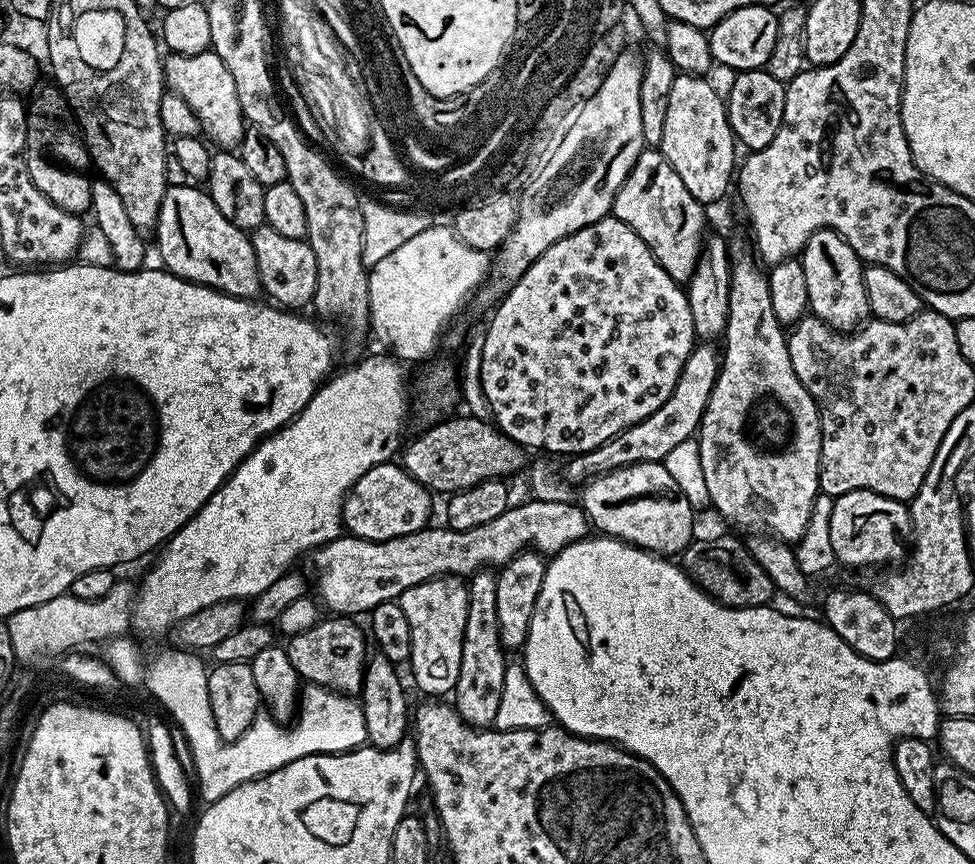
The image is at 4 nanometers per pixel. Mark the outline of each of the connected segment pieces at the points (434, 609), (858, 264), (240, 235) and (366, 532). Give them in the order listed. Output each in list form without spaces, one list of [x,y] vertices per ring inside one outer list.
[[[436,576],[433,580],[410,586],[398,601],[410,622],[410,669],[416,684],[432,698],[444,698],[453,691],[458,682],[458,665],[462,662],[462,634],[466,630],[466,610],[468,609],[468,586],[458,576]]]
[[[823,228],[821,232],[813,234],[810,242],[806,242],[802,259],[811,315],[837,330],[855,329],[869,315],[866,286],[863,282],[865,265],[860,256],[837,232]]]
[[[186,183],[182,186],[170,186],[164,191],[162,206],[158,210],[158,222],[154,229],[155,236],[156,244],[160,247],[160,256],[164,259],[163,267],[173,272],[175,276],[181,276],[183,280],[189,280],[195,284],[205,284],[208,288],[231,296],[256,298],[261,295],[258,262],[254,258],[254,246],[249,233],[227,220],[222,210],[214,206],[214,202],[203,187]]]
[[[399,463],[375,464],[344,497],[342,524],[351,535],[363,540],[389,540],[420,532],[429,527],[428,511],[433,493],[423,488]]]

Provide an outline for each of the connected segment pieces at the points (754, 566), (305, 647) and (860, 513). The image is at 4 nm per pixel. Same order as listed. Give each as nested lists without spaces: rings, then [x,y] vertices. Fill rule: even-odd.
[[[716,536],[713,540],[693,539],[682,553],[682,567],[699,584],[703,592],[708,593],[712,599],[719,600],[725,608],[762,608],[771,605],[772,596],[777,595],[770,574],[766,574],[766,570],[762,570],[762,566],[754,562],[747,543],[736,536]]]
[[[336,614],[331,618],[321,618],[310,630],[287,641],[288,657],[290,662],[294,662],[294,670],[301,681],[321,684],[323,688],[331,688],[333,692],[345,694],[360,692],[370,649],[364,645],[364,636],[356,623],[355,619]]]
[[[850,490],[850,494],[842,494],[832,501],[830,542],[841,565],[844,563],[848,568],[895,565],[905,559],[911,538],[912,513],[903,500],[891,500],[871,490]]]

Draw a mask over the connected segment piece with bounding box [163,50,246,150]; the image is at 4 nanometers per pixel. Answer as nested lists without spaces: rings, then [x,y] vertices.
[[[213,50],[193,56],[169,55],[164,63],[164,79],[167,87],[186,100],[190,110],[200,123],[200,131],[217,149],[232,150],[239,145],[246,131],[246,121],[241,103],[238,102],[237,87],[226,63]]]

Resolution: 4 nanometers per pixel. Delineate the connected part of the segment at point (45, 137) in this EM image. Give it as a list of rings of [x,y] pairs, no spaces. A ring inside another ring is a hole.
[[[55,86],[49,88],[41,87],[39,91],[31,97],[28,109],[28,137],[26,138],[26,166],[30,170],[30,182],[50,198],[54,206],[58,206],[67,212],[84,214],[92,207],[92,182],[93,177],[88,176],[90,172],[90,157],[88,150],[84,146],[84,141],[78,131],[78,125],[74,119],[74,113],[68,106],[68,101],[64,99],[64,93]]]

